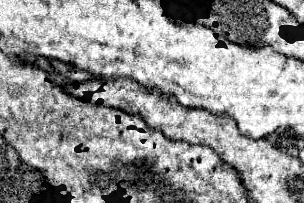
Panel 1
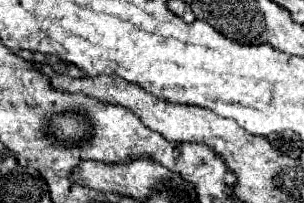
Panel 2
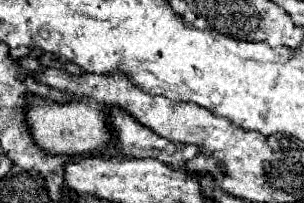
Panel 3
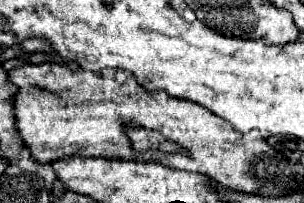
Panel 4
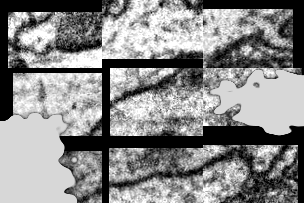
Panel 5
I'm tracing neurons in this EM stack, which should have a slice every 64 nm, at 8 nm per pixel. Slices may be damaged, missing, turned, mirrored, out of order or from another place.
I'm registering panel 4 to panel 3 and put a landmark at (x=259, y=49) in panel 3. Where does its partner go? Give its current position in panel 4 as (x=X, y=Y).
(x=259, y=49)

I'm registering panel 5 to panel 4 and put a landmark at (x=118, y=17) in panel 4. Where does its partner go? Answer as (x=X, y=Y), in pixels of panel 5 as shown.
(x=184, y=8)

